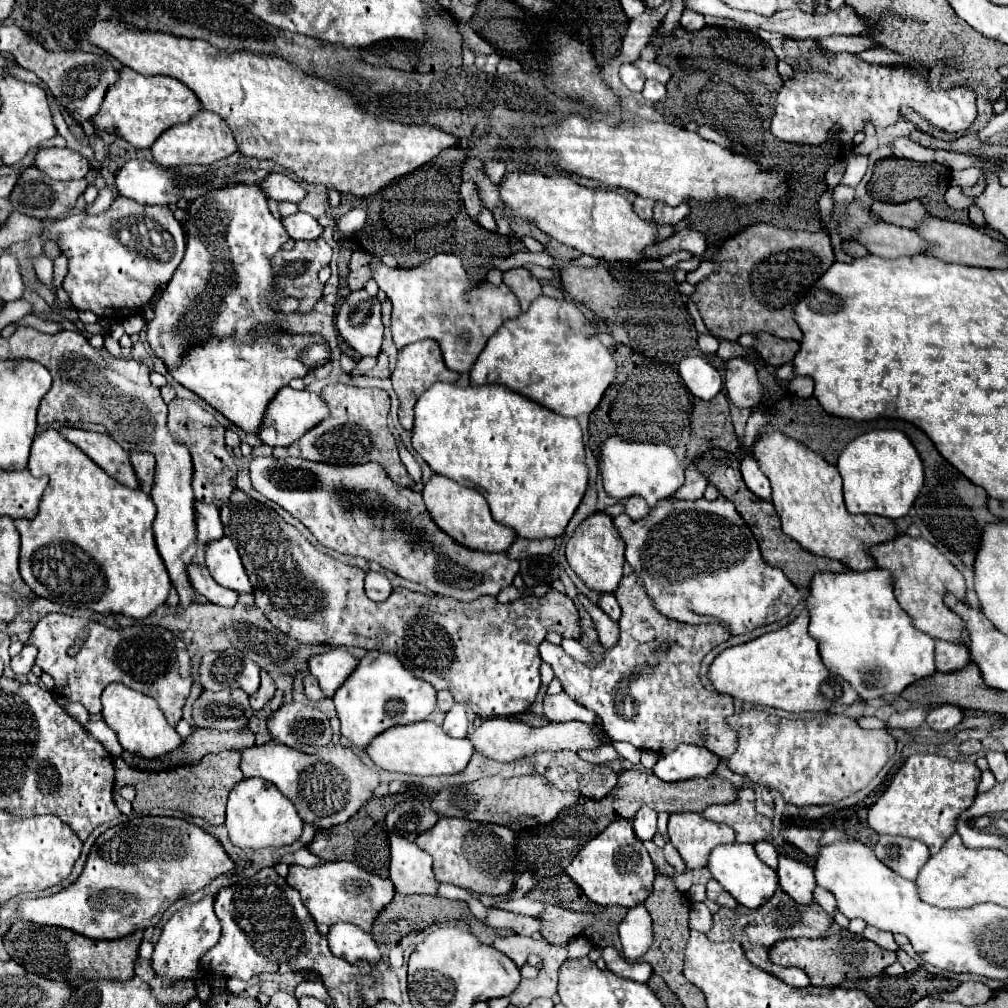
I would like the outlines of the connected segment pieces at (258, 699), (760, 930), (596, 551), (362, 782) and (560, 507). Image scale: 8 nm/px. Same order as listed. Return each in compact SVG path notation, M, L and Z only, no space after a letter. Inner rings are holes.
M261 672L261 686L259 690L249 698L251 700L251 708L253 710L261 710L273 696L275 696L275 682L271 680L271 676L267 672Z
M777 888L777 892L759 908L745 908L745 906L737 906L737 908L719 908L713 914L713 926L707 932L707 938L711 942L725 942L725 940L739 940L743 944L743 950L749 958L751 964L755 964L757 968L775 974L779 980L795 986L795 988L805 988L809 986L809 978L803 970L799 968L783 968L777 966L769 960L769 948L785 938L801 938L801 936L809 936L809 938L825 938L829 936L829 926L833 922L833 916L827 914L817 902L811 904L799 904L795 900L791 900L781 888Z
M601 512L589 516L587 520L583 520L577 526L577 530L573 532L573 536L567 542L565 556L567 556L571 570L585 582L585 586L591 590L597 590L601 594L603 592L615 592L619 580L623 578L625 544L621 540L619 532L615 530L611 518L601 514Z
M267 742L263 746L253 746L241 752L243 760L241 760L241 772L245 778L263 778L271 784L275 784L297 808L301 820L305 824L313 824L319 830L327 830L331 826L343 824L347 822L365 802L369 802L373 798L375 788L379 786L379 772L371 766L367 766L351 748L343 746L343 744L325 744L323 748L319 748L315 754L303 754L297 752L293 748L287 748L285 744L279 742Z
M435 382L427 392L421 394L421 398L415 404L415 428L413 428L413 448L415 452L431 466L433 472L443 474L451 480L455 480L457 484L465 486L465 488L475 488L481 490L483 496L487 498L489 506L491 506L491 514L497 522L511 526L517 536L521 538L553 538L553 536L561 536L565 532L565 526L569 524L571 516L575 514L577 506L583 500L583 494L587 490L589 484L589 470L585 464L585 446L583 446L583 434L581 434L581 426L575 418L565 418L561 414L555 414L553 410L525 398L519 392L507 390L501 384L485 384L485 386L467 386L461 388L457 384L447 384L447 382Z

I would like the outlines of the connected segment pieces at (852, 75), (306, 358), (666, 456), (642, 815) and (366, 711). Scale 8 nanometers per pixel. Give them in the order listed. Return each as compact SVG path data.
M817 52L809 58L809 64L811 72L803 72L801 68L795 70L795 80L787 80L779 90L771 132L783 142L821 144L829 138L829 132L839 126L839 142L847 146L851 144L853 136L863 130L867 120L871 120L875 126L895 124L903 106L913 108L935 128L945 132L967 130L977 116L973 90L953 88L945 92L933 92L925 86L923 76L907 68L867 64L847 52L829 58Z
M309 342L299 352L299 360L313 372L329 362L329 346L325 342Z
M609 438L601 446L601 474L605 492L617 500L629 496L641 496L649 506L657 500L669 498L683 484L685 468L675 454L673 446L653 442L625 442L621 438Z
M641 808L637 814L635 814L635 818L631 820L631 826L633 826L633 830L635 830L635 836L639 838L639 840L651 840L653 836L655 836L655 832L657 832L657 812L655 810L651 810L651 808Z
M371 650L349 680L335 692L333 703L341 720L341 734L359 750L365 750L367 744L387 728L427 720L435 710L435 694L429 682L415 678L393 654Z

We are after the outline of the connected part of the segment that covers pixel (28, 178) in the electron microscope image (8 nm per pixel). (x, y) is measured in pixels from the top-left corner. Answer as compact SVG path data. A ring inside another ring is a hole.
M31 166L31 168L27 168L21 174L17 186L13 188L11 202L13 202L15 210L19 214L25 214L25 216L33 216L33 218L39 218L39 220L63 218L63 216L67 216L73 210L77 198L85 192L85 188L87 188L87 180L85 178L69 180L69 182L57 182L57 180L51 180L47 174L39 172L39 168Z

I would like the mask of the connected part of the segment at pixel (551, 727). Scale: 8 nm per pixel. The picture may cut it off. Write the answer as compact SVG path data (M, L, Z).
M507 718L483 720L483 724L475 728L475 732L469 738L475 744L477 752L483 752L485 756L499 760L499 762L515 762L515 760L527 758L529 754L545 752L545 750L573 750L573 752L579 752L583 748L591 750L591 748L597 748L605 740L605 736L601 734L597 726L589 726L583 722L547 724L541 728L533 728L533 726L527 726L525 722L507 720Z

